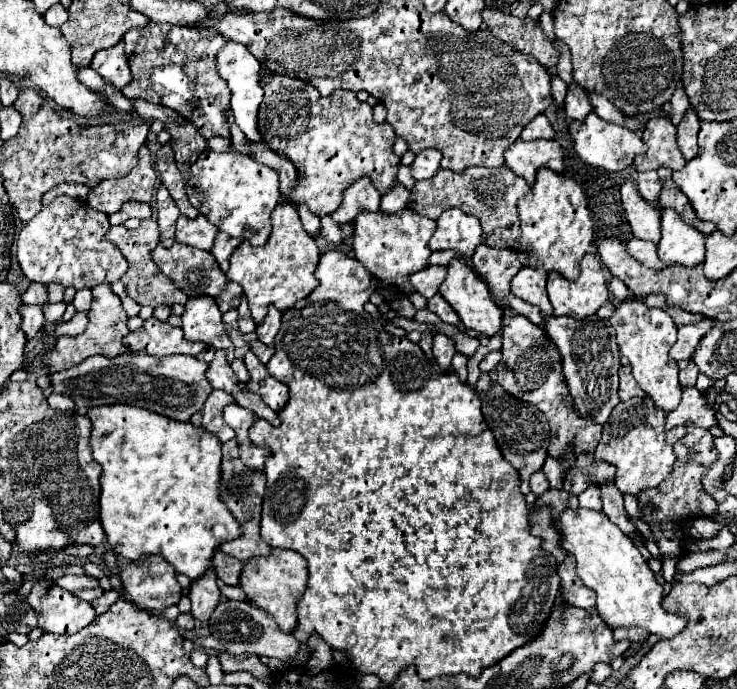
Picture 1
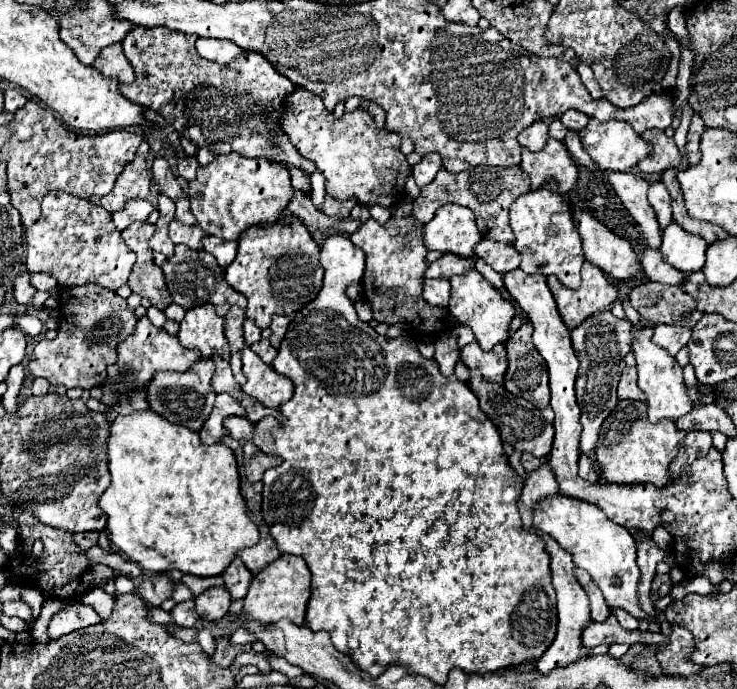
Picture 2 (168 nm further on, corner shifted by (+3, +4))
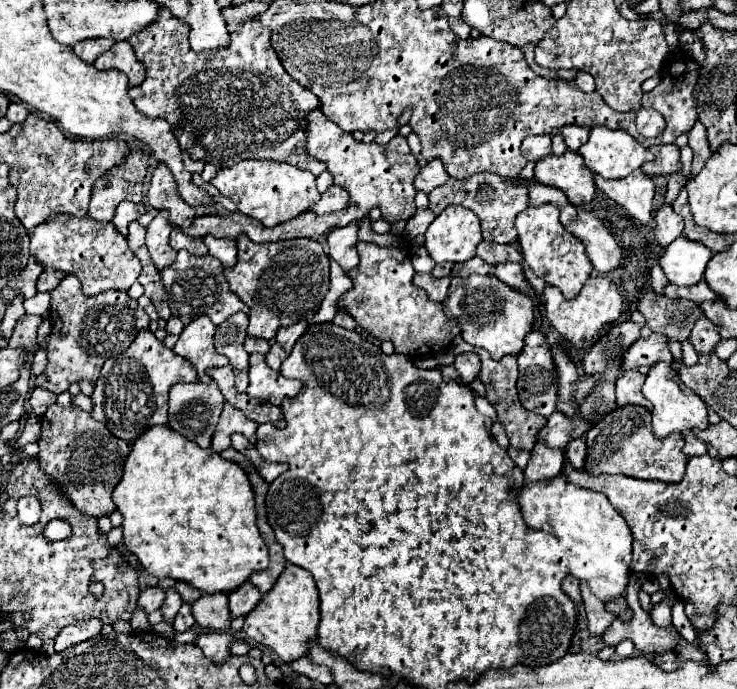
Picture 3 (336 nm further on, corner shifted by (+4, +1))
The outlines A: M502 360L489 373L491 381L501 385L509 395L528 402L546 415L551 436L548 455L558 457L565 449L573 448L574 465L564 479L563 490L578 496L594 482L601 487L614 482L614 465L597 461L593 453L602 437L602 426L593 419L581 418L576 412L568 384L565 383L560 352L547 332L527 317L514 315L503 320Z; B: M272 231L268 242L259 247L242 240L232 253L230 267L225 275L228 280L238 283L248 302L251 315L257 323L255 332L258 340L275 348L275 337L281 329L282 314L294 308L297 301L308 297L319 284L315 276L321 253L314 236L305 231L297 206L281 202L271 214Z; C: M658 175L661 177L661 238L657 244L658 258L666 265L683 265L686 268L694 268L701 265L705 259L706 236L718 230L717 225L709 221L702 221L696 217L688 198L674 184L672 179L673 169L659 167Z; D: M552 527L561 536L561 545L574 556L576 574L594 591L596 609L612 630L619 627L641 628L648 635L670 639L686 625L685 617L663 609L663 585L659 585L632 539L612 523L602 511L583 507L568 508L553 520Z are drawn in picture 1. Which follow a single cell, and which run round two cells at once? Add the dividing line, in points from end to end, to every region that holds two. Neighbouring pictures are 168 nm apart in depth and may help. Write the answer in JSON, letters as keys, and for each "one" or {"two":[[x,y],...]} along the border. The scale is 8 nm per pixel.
{"A":"one","B":{"two":[[282,312],[273,305],[270,305],[263,320],[257,325]]},"C":{"two":[[663,209],[666,207],[673,209],[684,222],[696,228],[705,236]]},"D":"one"}

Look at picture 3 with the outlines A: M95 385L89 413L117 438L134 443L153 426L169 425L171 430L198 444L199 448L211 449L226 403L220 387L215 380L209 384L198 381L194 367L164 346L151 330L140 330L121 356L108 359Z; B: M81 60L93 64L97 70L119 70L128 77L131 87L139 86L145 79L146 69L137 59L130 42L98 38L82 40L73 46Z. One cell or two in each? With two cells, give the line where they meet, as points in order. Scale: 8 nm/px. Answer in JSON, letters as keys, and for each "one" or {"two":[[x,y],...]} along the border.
{"A":{"two":[[197,381],[178,382],[169,390],[167,399],[169,424]]},"B":{"two":[[115,43],[103,51],[93,63]]}}

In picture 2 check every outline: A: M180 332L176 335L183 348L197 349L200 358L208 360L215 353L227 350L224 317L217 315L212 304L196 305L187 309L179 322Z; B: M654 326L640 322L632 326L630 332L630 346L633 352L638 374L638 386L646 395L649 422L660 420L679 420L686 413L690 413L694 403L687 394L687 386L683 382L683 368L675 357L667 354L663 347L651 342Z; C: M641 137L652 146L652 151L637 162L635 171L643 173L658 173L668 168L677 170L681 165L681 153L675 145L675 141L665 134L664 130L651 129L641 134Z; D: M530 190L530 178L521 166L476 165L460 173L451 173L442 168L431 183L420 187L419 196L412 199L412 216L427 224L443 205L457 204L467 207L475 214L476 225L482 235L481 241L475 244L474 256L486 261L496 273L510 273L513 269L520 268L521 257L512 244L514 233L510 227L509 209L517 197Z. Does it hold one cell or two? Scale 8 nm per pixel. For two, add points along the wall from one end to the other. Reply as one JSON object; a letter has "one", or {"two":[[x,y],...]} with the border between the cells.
{"A":"one","B":"one","C":"one","D":{"two":[[482,238],[488,237],[511,244]]}}

